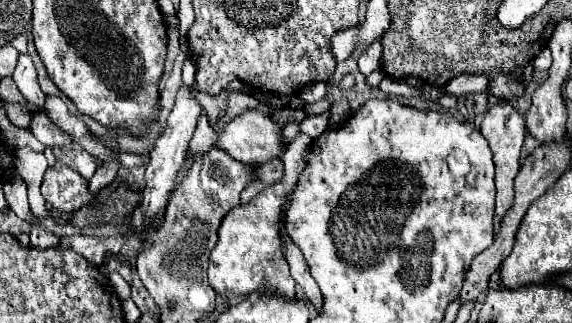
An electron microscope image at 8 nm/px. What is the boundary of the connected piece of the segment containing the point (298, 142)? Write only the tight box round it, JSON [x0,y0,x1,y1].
[208,134,312,298]

